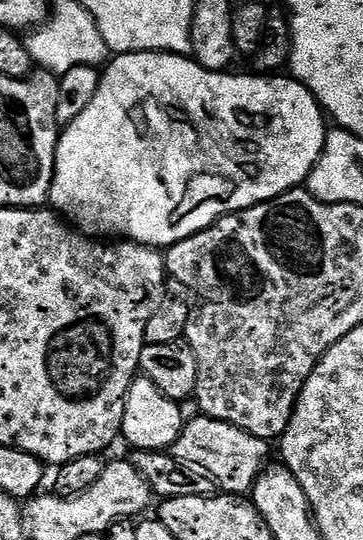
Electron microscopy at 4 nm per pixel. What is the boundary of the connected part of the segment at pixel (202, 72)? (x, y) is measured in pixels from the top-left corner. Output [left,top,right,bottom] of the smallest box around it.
[51,52,330,250]

